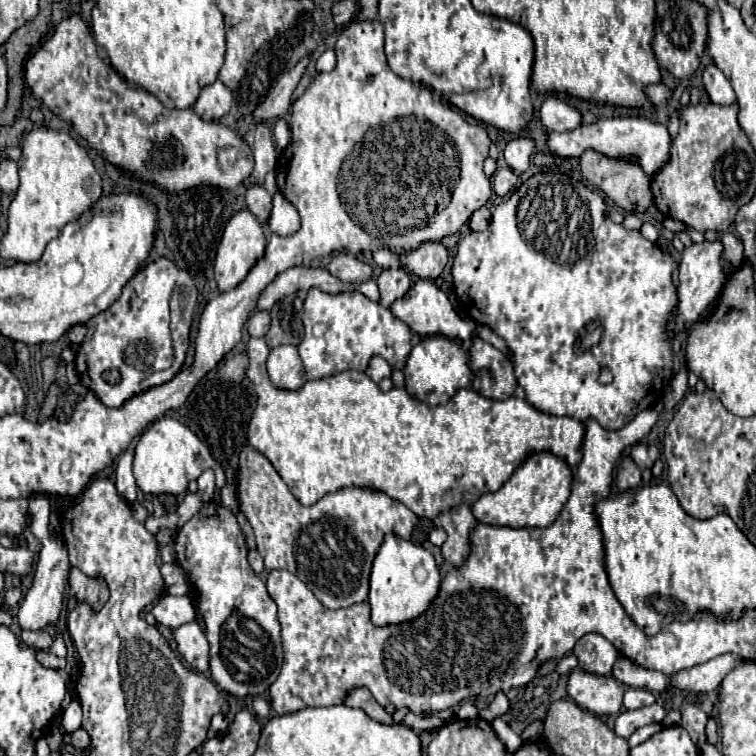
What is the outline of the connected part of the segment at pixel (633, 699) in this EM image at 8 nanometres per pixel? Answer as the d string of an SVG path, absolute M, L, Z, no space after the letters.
M628 689L624 695L624 707L626 709L640 709L644 705L652 705L656 697L646 689Z

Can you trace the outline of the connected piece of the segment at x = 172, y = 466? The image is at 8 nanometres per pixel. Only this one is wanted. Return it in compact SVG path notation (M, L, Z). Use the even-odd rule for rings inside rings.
M164 417L162 421L152 423L140 437L134 453L134 477L138 487L144 493L170 493L170 495L180 495L186 491L188 483L198 479L202 471L206 469L214 470L221 479L221 488L226 483L226 476L223 468L214 461L210 449L180 421L172 417Z

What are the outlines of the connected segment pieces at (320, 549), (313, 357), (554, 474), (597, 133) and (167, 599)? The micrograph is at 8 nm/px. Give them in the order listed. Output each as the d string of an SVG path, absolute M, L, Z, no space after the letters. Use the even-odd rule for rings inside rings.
M244 447L240 453L240 471L238 471L238 501L240 511L246 515L248 523L254 529L258 553L264 559L266 571L286 569L302 579L314 597L326 605L328 609L342 609L354 603L362 603L368 599L368 577L374 555L386 533L394 533L398 537L410 539L412 531L418 523L418 517L404 507L402 503L390 499L386 493L364 487L346 487L336 493L328 493L318 503L304 507L290 493L278 471L272 463L258 451Z
M310 289L302 311L304 339L298 345L306 377L322 379L336 371L356 369L366 371L372 357L384 357L392 369L402 369L408 353L412 351L410 327L396 319L386 307L372 303L362 293L340 293L328 295L318 289ZM320 325L324 329L320 329Z
M538 451L528 455L512 473L512 477L496 491L482 495L474 505L472 513L480 523L524 529L524 527L548 527L558 517L560 509L570 497L572 469L566 461L552 455L550 451Z
M612 117L600 119L598 123L578 127L566 133L548 133L546 147L550 153L558 157L580 157L586 149L594 149L606 157L628 157L636 159L648 177L652 177L668 159L670 151L670 133L664 123L656 123L644 117Z
M170 593L162 595L154 603L154 607L152 607L150 613L156 617L156 621L160 625L170 627L170 629L174 629L178 625L184 625L184 623L188 623L188 621L192 621L196 617L194 605L192 605L192 601L190 601L188 595L176 597L176 595L170 595Z

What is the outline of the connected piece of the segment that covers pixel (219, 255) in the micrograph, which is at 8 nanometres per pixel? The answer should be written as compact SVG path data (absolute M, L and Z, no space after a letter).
M240 209L234 213L222 233L218 251L216 251L216 261L214 261L214 271L216 271L216 285L220 291L230 291L234 289L250 271L250 267L264 255L266 247L266 233L264 227L256 221L256 217L248 209Z

